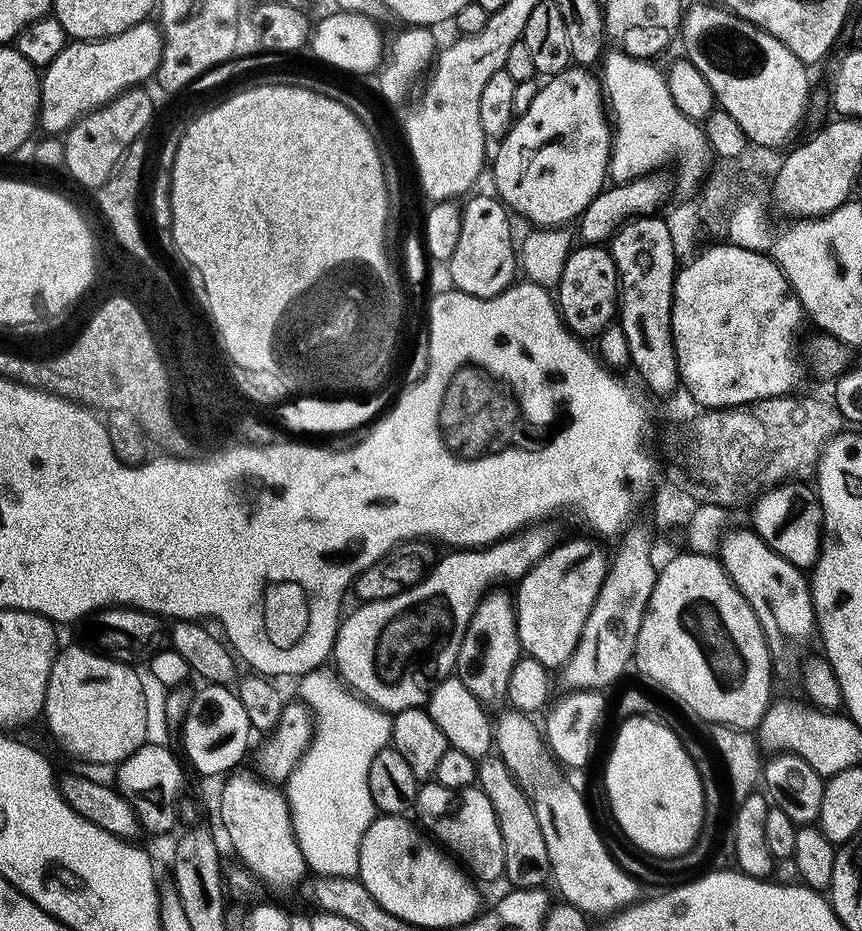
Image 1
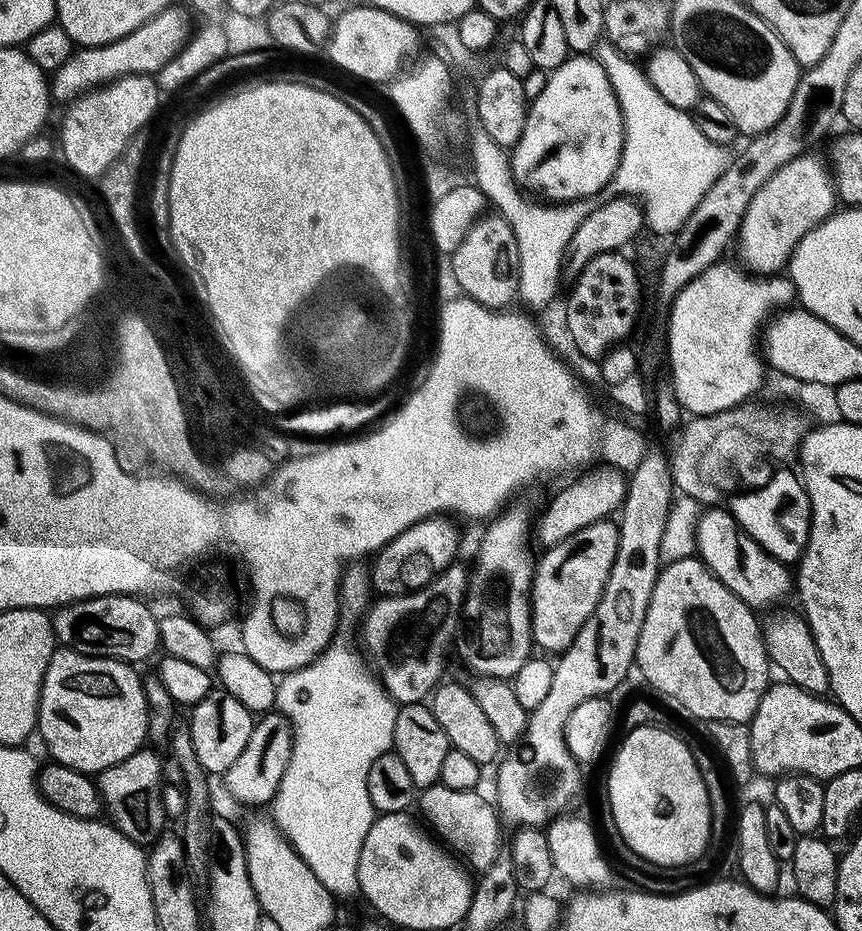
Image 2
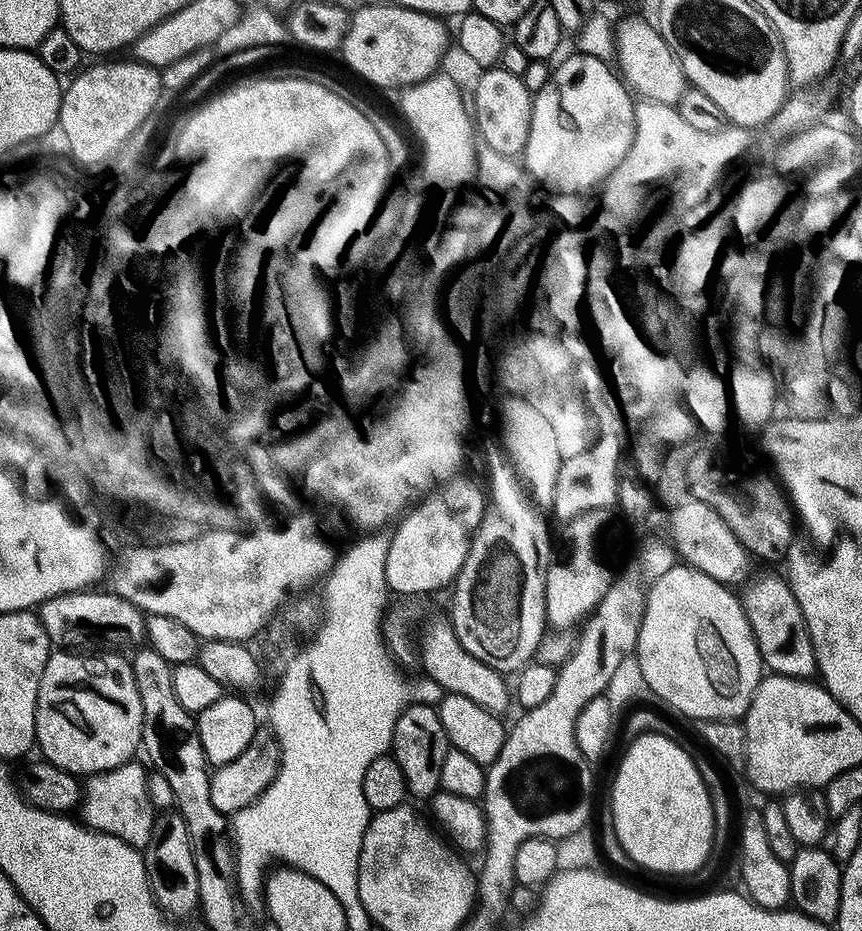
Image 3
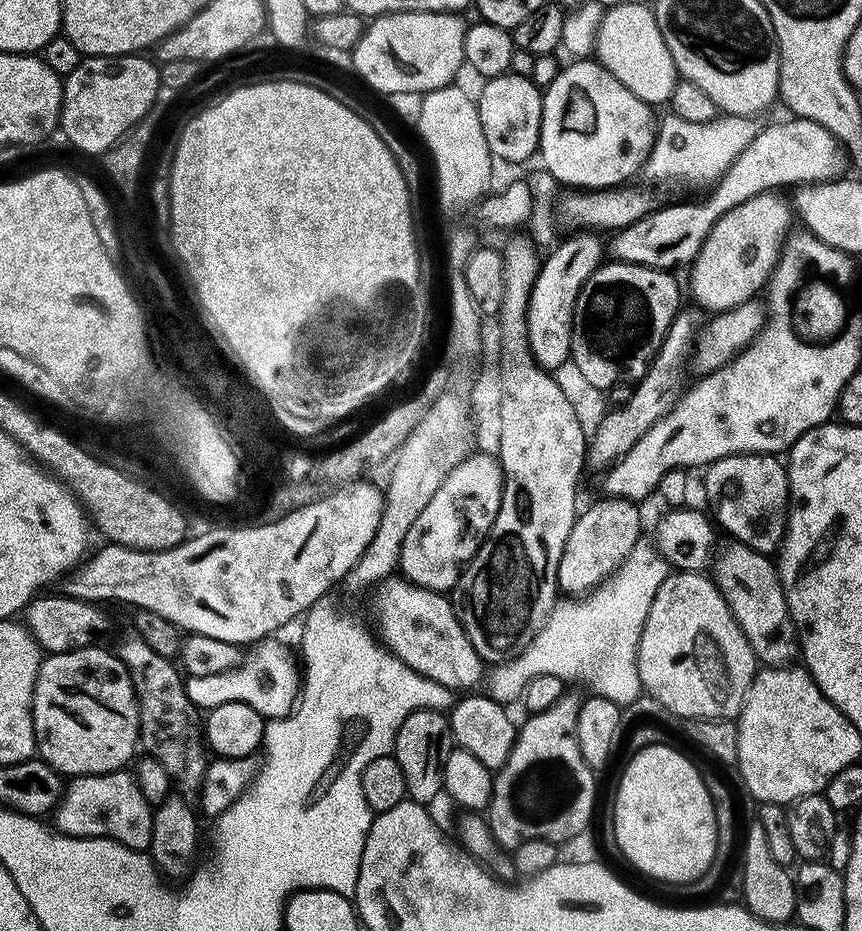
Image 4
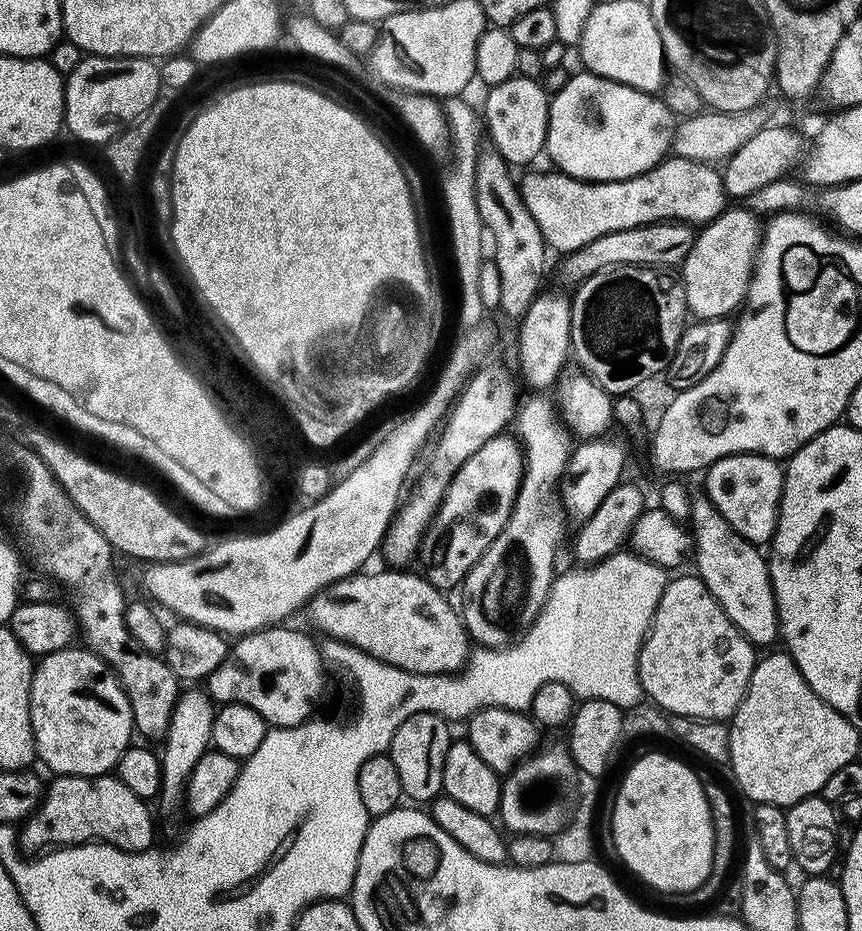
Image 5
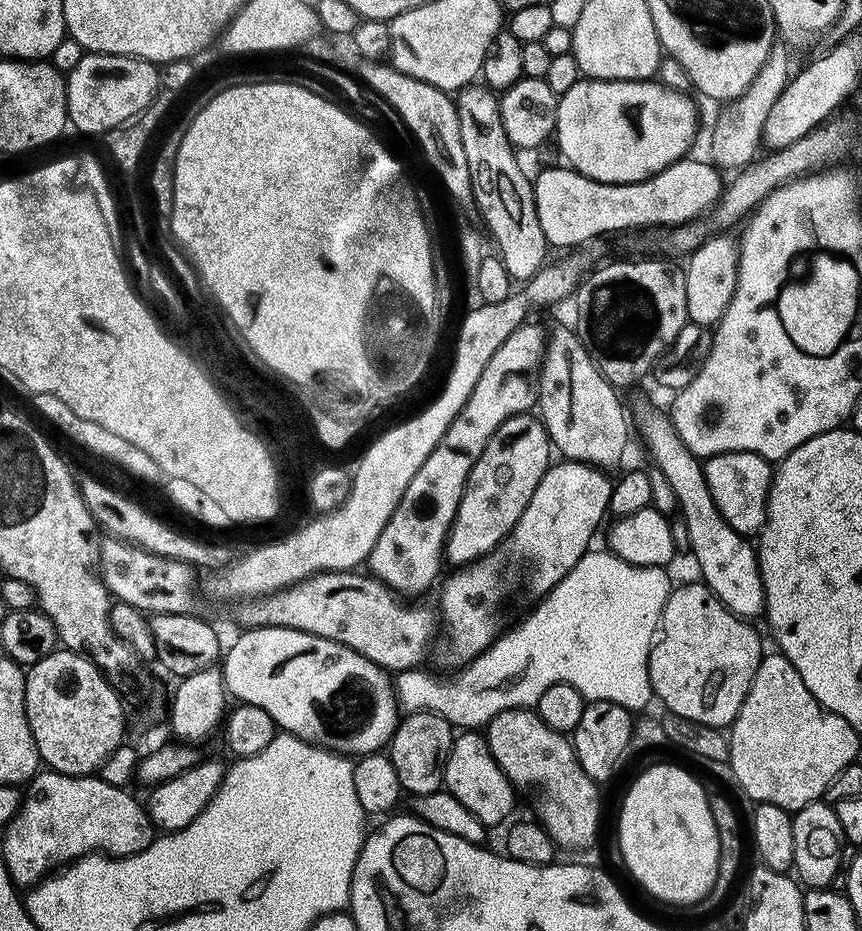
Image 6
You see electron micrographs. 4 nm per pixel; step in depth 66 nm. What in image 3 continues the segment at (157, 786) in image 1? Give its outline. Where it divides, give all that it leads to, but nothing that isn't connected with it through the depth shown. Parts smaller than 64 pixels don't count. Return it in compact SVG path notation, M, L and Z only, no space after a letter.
M129 762L105 772L93 772L87 777L82 784L78 816L84 827L93 832L105 832L126 842L131 848L143 850L150 842L154 809L147 794L149 773L143 763L136 763Z

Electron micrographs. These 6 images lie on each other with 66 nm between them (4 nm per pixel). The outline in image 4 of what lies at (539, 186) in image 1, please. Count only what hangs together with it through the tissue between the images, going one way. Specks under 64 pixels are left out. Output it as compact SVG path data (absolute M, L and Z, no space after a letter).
M573 59L543 89L542 134L539 159L542 167L561 185L573 184L576 190L615 189L623 185L636 171L645 167L655 142L658 120L652 117L653 105L635 97L595 59Z

